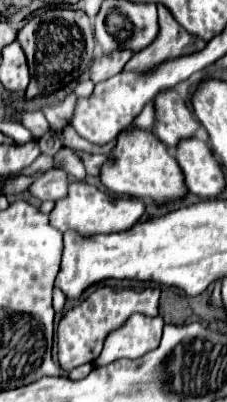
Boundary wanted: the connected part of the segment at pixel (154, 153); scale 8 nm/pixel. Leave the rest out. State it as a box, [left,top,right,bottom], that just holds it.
[101,131,189,207]

